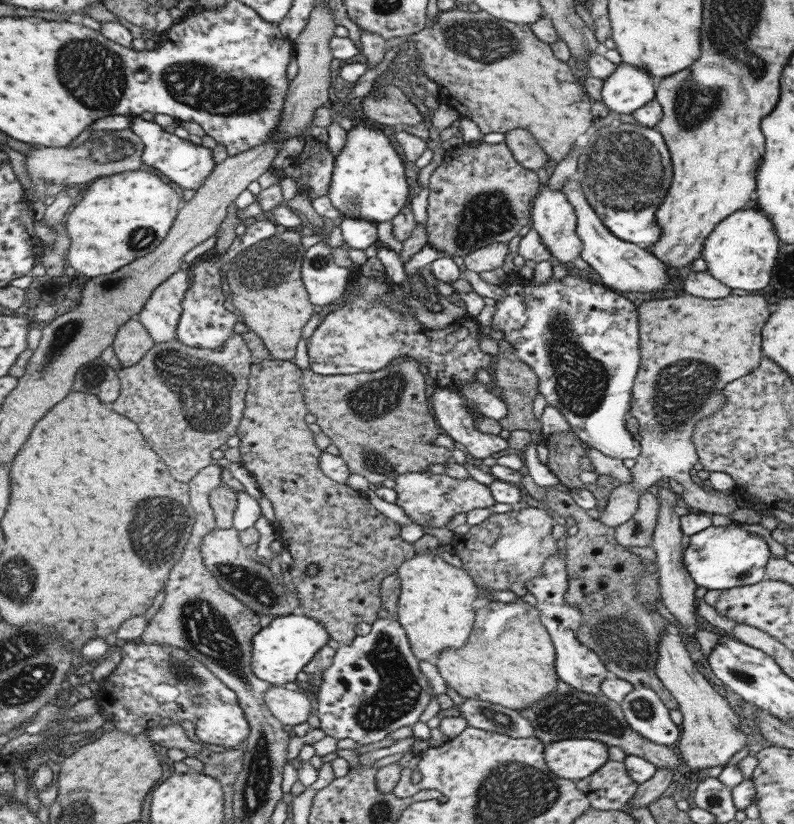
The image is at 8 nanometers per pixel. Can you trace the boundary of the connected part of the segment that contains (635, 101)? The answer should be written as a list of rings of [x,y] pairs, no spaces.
[[[620,62],[617,64],[617,68],[603,81],[600,90],[600,101],[607,106],[611,120],[614,120],[620,114],[631,114],[640,106],[653,99],[655,85],[655,78],[652,78],[646,70]]]

